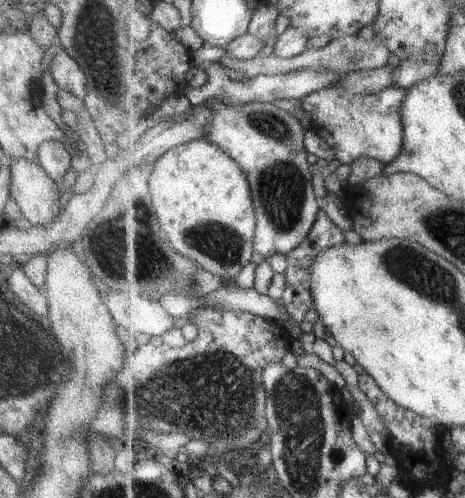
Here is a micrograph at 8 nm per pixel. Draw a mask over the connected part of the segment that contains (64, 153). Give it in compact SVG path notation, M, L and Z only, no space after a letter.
M56 139L45 140L37 150L37 164L56 182L63 182L64 174L71 167L71 158L64 142Z

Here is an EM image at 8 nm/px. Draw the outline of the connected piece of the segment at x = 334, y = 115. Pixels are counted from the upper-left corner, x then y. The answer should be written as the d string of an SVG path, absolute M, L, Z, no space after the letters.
M397 85L373 95L360 95L345 89L330 87L313 92L302 100L306 112L312 114L319 136L335 151L336 159L344 165L351 165L362 156L369 156L392 164L404 152L405 120L403 106L408 89Z

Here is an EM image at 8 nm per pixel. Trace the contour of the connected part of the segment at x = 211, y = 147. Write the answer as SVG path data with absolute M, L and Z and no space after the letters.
M208 139L176 146L156 161L155 171L142 187L152 196L159 229L184 256L226 280L240 276L244 266L250 264L259 227L255 196L247 172L244 172L242 165L225 148Z

